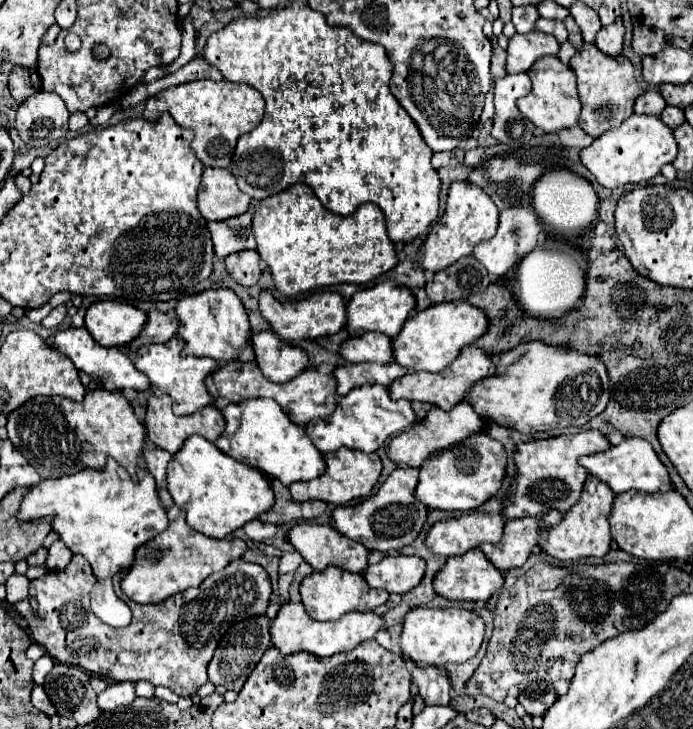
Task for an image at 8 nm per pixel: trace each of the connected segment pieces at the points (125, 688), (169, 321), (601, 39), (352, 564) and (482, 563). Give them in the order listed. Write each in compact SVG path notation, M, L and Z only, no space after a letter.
M112 683L106 691L98 695L98 705L102 711L114 711L116 707L130 705L136 699L134 683Z
M148 311L150 319L146 329L142 331L142 335L130 343L126 349L130 351L138 351L144 345L152 345L152 343L168 343L168 339L172 339L178 333L178 319L174 313L164 313L164 311Z
M616 19L616 23L602 27L596 35L596 47L604 51L606 55L620 55L624 43L624 25L622 19Z
M318 523L294 525L288 533L288 539L296 547L296 551L300 551L304 561L314 567L314 571L322 571L328 563L334 563L336 567L342 567L352 573L364 573L364 569L368 567L370 551L362 543L356 543L356 541L340 535L340 531L336 531L332 525L318 525Z
M472 549L464 555L450 557L446 565L434 577L434 589L438 595L454 601L488 601L504 583L502 573L496 569L494 563L488 563L486 555L480 549Z

